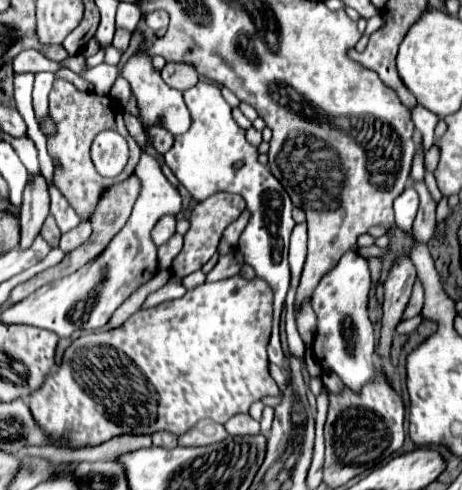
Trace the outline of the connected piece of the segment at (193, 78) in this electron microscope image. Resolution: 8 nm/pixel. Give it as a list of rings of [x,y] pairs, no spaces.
[[[167,63],[161,71],[161,77],[167,85],[179,91],[185,91],[199,81],[197,69],[191,63]]]

